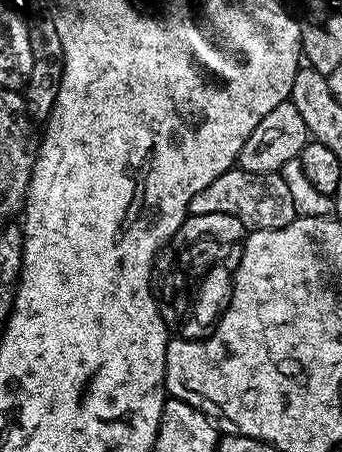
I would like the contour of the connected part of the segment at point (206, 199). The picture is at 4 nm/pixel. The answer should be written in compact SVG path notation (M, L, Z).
M238 168L226 170L209 188L201 188L193 200L189 200L187 213L190 216L209 216L209 212L221 212L225 216L237 216L248 231L272 230L285 228L296 218L293 208L293 195L285 185L282 173L262 174L261 172L245 172Z

